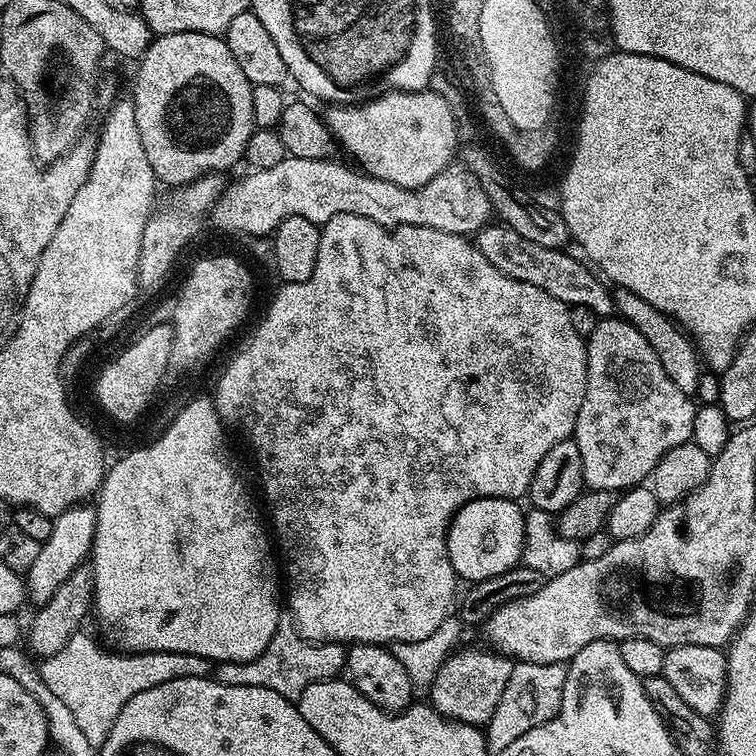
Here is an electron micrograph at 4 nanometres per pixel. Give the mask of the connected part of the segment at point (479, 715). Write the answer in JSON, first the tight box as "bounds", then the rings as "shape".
{"bounds":[430,648,513,726],"shape":[[[468,648],[465,652],[453,651],[445,658],[430,685],[430,703],[438,714],[447,720],[477,726],[486,726],[490,718],[494,718],[502,690],[506,690],[506,682],[510,682],[513,661],[495,650],[487,651],[479,652],[476,648]]]}

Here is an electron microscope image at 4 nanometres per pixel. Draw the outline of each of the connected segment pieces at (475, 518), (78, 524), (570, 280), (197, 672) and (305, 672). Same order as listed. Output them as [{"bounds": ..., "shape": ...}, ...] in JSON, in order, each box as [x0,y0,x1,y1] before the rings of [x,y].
[{"bounds":[446,496,525,582],"shape":[[[506,496],[478,498],[463,504],[454,514],[448,527],[446,550],[450,554],[450,566],[454,566],[457,577],[464,582],[475,582],[494,578],[506,570],[517,567],[521,563],[524,546],[525,509],[519,508],[515,499]]]},{"bounds":[26,503,96,605],"shape":[[[87,503],[75,504],[53,519],[50,538],[42,541],[38,558],[26,573],[26,596],[31,603],[33,600],[33,605],[45,604],[54,594],[54,590],[58,590],[58,586],[66,582],[66,578],[70,578],[70,574],[74,574],[74,570],[89,559],[95,533],[96,510]]]},{"bounds":[474,222,614,318],"shape":[[[492,222],[481,228],[475,233],[474,243],[476,249],[486,258],[486,262],[498,266],[502,274],[518,282],[530,282],[530,286],[546,290],[546,294],[558,298],[566,305],[586,306],[598,318],[608,318],[613,315],[614,296],[612,292],[608,293],[609,285],[585,261],[570,258],[568,251],[538,246],[538,242],[522,238],[522,234],[500,222]]]},{"bounds":[38,630,210,746],"shape":[[[81,630],[53,656],[45,656],[39,661],[38,669],[43,682],[58,696],[63,705],[74,714],[79,730],[87,741],[99,746],[106,742],[114,718],[142,690],[150,686],[162,686],[162,682],[174,682],[174,678],[194,678],[208,676],[210,662],[194,654],[177,652],[133,652],[119,654],[103,652],[90,637]]]},{"bounds":[212,612,346,700],"shape":[[[282,612],[273,638],[270,638],[269,645],[258,658],[248,660],[246,663],[217,663],[212,676],[224,685],[262,686],[264,689],[272,689],[275,693],[294,700],[300,696],[306,686],[315,681],[335,679],[345,669],[346,656],[343,645],[305,639],[295,628],[295,620],[291,615]]]}]

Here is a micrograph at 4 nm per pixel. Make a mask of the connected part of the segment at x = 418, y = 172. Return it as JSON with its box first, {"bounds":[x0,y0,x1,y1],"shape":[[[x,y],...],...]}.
{"bounds":[326,92,458,188],"shape":[[[386,92],[362,104],[338,104],[327,110],[326,123],[333,140],[356,159],[355,167],[365,176],[403,188],[421,188],[453,163],[458,116],[434,92]]]}

